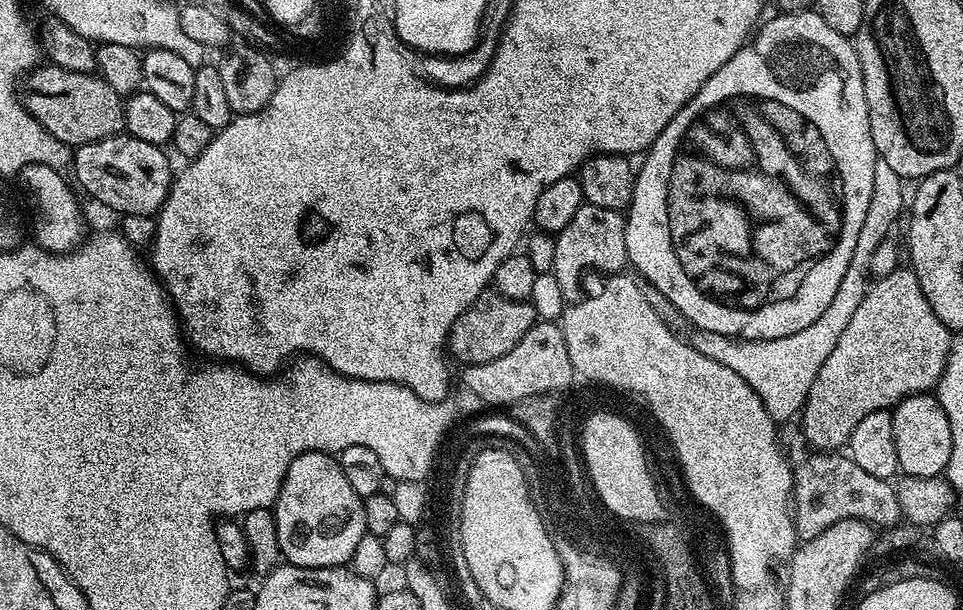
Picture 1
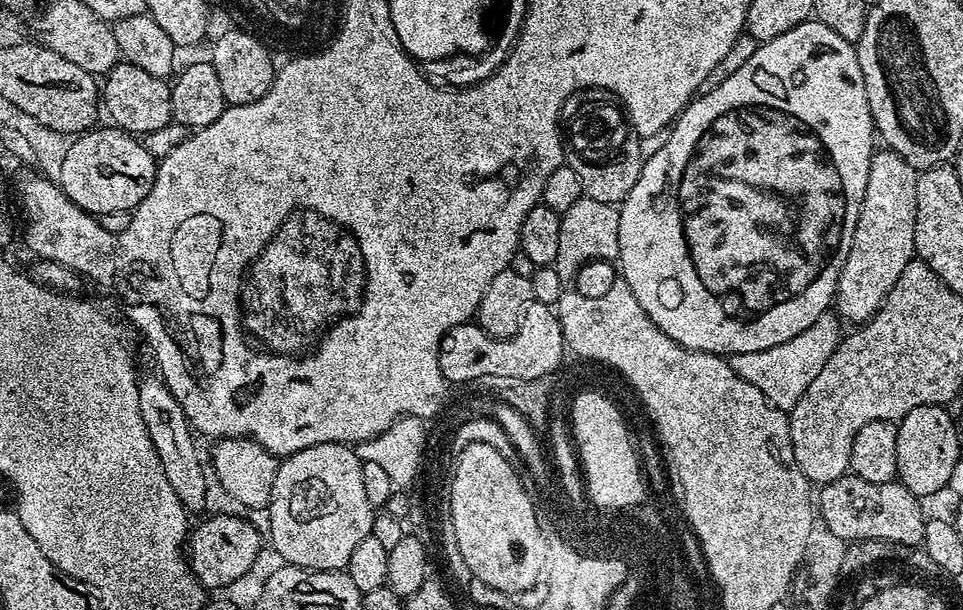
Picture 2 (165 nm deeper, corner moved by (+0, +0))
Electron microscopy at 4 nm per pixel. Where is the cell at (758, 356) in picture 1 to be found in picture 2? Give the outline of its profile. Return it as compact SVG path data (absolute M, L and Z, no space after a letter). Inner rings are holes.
M835 311L823 312L802 334L794 334L790 342L782 342L778 346L770 346L770 350L754 350L750 354L734 354L727 357L728 364L738 374L738 378L746 378L750 386L758 386L768 401L783 412L791 413L792 408L806 394L806 386L814 382L814 377L826 366L830 354L840 344L842 320Z

